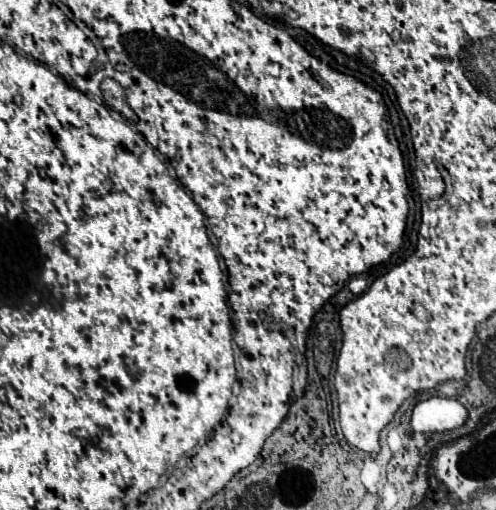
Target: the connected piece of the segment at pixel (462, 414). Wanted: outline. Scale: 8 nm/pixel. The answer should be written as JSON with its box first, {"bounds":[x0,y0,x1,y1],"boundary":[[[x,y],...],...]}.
{"bounds":[412,397,468,433],"boundary":[[[430,397],[420,401],[412,411],[412,429],[418,433],[442,433],[462,427],[468,419],[468,409],[450,397]]]}

